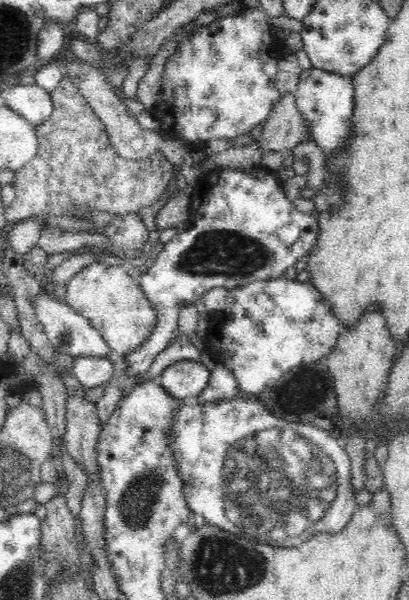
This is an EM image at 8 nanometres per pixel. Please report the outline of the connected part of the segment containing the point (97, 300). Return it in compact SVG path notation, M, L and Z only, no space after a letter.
M95 261L77 272L66 284L67 303L73 310L90 320L101 333L112 355L127 356L145 344L158 318L139 283L127 275L127 266Z

